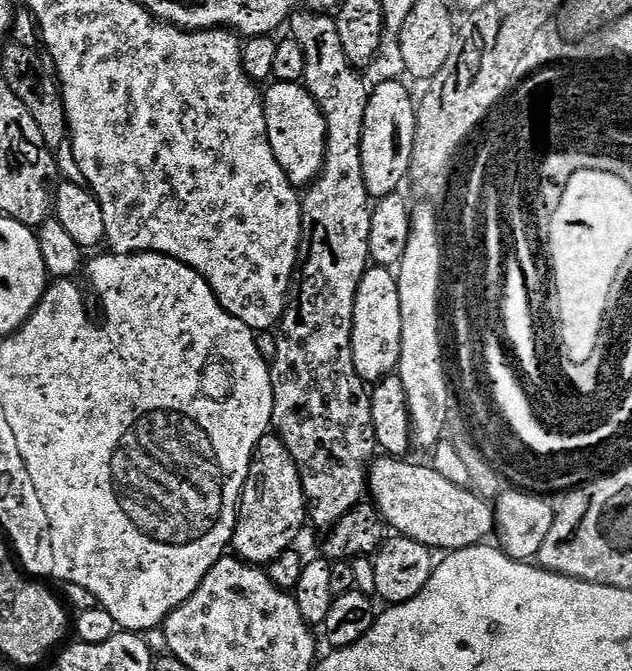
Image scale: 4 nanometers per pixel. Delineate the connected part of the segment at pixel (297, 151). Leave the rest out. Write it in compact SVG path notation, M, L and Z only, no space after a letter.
M272 82L267 88L263 93L264 113L268 141L274 150L274 158L278 158L278 166L282 166L291 184L308 186L324 169L324 160L327 158L328 119L303 83Z

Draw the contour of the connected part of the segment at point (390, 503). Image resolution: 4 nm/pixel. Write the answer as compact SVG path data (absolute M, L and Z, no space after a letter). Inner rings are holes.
M384 454L373 459L368 469L366 488L371 503L393 533L409 536L433 550L473 548L493 535L494 508L489 501L450 482L450 478L442 478L427 463L411 464L410 461Z

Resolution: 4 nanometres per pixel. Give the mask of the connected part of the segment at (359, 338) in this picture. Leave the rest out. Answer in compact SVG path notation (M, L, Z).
M369 267L358 286L352 323L352 357L358 374L365 382L379 382L399 369L402 354L402 306L398 302L396 276L387 267Z

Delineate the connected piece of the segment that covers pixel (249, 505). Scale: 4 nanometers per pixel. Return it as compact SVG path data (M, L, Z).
M269 432L259 440L244 484L232 536L233 551L249 563L266 566L278 554L293 547L292 542L307 520L307 500L300 468L293 462L292 455L279 436Z

